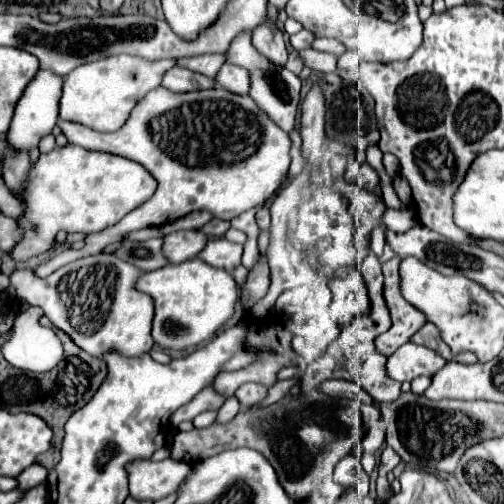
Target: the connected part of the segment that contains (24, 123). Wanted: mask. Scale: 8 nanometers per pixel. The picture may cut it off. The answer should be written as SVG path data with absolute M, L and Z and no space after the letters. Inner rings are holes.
M40 68L34 74L34 78L30 80L30 84L26 86L26 90L20 96L18 104L14 106L12 122L10 122L10 128L6 132L6 144L8 144L10 150L28 152L28 150L36 148L38 142L52 132L52 128L58 122L58 100L60 100L60 94L62 94L62 76L56 76L50 70Z

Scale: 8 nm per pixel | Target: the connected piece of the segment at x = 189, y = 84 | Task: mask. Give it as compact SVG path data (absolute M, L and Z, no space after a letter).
M172 68L170 72L166 72L162 76L162 84L164 88L172 90L172 92L190 92L190 90L202 90L202 88L212 88L214 86L214 80L212 78L206 78L202 74L196 74L196 72L190 72L186 68Z

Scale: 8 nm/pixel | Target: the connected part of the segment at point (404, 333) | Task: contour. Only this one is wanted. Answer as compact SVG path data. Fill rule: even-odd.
M392 256L390 260L382 262L384 300L390 310L392 326L388 332L380 334L374 340L374 346L384 356L390 356L398 346L406 344L410 336L414 336L426 324L426 316L422 316L422 312L418 312L412 304L408 304L404 296L398 292L398 264L400 264L398 256Z

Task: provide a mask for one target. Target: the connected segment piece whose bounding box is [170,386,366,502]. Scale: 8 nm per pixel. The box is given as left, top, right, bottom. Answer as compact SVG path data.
M316 386L304 396L286 394L270 408L242 410L228 424L212 424L202 430L176 432L170 452L174 460L194 464L216 456L222 450L238 446L254 448L268 458L286 494L296 502L304 502L326 478L332 476L336 462L348 456L364 434L366 428L356 428L348 422L346 402L342 406L338 398L324 396Z

